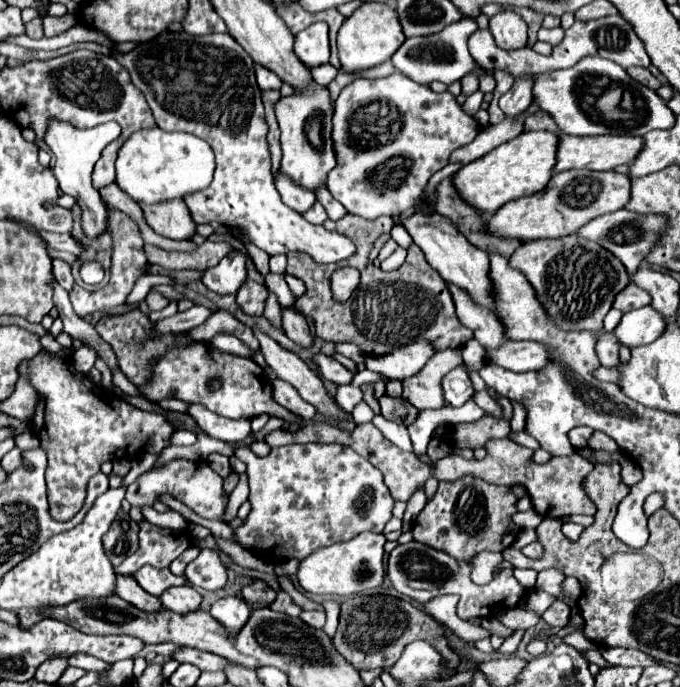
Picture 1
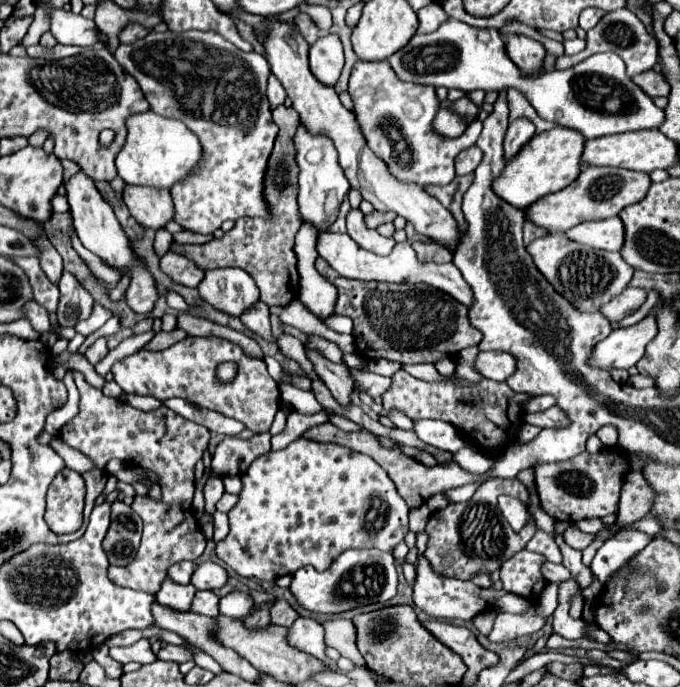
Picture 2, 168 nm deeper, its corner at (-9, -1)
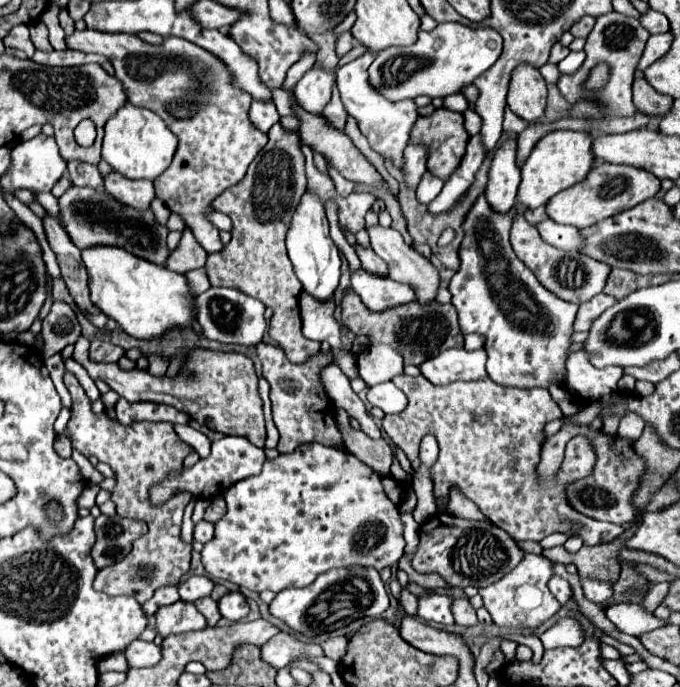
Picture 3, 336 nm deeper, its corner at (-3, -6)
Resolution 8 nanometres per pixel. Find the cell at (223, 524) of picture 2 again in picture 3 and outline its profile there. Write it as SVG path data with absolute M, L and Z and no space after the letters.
M199 522L199 524L195 524L193 538L195 538L197 542L201 542L201 544L209 542L209 540L213 538L213 524L209 524L209 522Z

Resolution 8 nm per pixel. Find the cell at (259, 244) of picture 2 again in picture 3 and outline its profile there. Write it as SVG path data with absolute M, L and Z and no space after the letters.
M275 124L269 130L267 146L255 156L245 178L211 202L213 210L219 210L231 218L233 228L231 242L219 254L211 254L205 264L211 286L237 288L243 294L261 300L263 306L273 308L269 336L279 344L279 348L285 350L285 356L291 362L305 362L319 350L319 342L307 340L301 334L301 318L297 308L301 286L295 278L285 248L293 212L297 210L305 190L305 156L301 152L299 138L287 132L281 124Z

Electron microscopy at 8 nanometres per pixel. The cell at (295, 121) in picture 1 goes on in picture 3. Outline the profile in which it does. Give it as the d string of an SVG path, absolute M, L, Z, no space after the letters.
M305 192L299 208L295 210L287 234L287 250L289 250L289 260L293 262L293 270L303 286L303 292L307 292L319 302L329 302L339 286L341 258L337 246L329 236L329 222L325 216L325 208L315 194Z

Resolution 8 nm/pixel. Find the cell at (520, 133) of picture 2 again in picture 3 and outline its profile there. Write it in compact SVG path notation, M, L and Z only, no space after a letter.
M507 140L495 154L493 166L489 170L489 184L485 198L489 202L489 208L499 214L505 214L515 206L517 188L521 182L521 174L515 164L515 150L517 142Z

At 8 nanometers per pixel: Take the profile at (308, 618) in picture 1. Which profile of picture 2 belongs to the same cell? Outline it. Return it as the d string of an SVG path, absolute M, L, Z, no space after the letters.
M299 617L289 629L289 643L305 653L313 653L313 657L325 657L325 629L319 621L311 617Z

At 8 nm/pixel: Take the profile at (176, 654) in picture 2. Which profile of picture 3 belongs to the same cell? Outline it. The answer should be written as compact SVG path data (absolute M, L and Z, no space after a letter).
M133 640L125 648L125 658L131 668L143 668L143 666L155 666L161 658L161 650L155 642L143 642L143 640Z

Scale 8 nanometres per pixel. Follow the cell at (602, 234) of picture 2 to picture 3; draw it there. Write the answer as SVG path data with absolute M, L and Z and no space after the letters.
M551 218L541 220L539 224L535 224L537 232L541 234L541 238L545 242L549 242L551 246L557 246L561 250L575 250L579 252L583 238L579 238L579 232L575 226L565 226L565 224L557 224Z

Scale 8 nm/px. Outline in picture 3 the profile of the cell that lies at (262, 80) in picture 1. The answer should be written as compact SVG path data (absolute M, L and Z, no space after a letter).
M253 102L249 110L249 120L257 130L267 134L269 128L279 122L279 114L273 102Z

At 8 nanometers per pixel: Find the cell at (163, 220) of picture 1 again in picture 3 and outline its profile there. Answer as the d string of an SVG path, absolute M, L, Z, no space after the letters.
M111 170L105 178L105 190L119 198L119 202L127 204L127 206L135 206L137 210L145 210L151 200L155 198L155 190L153 190L153 182L151 180L129 180L123 174Z

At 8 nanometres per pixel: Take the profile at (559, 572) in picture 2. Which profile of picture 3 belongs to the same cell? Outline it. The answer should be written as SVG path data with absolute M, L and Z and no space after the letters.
M553 576L553 578L551 578L549 590L551 590L551 594L561 602L561 606L565 606L565 604L571 600L571 596L573 596L569 582L563 580L561 576Z

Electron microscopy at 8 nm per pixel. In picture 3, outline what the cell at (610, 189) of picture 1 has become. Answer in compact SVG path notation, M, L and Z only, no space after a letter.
M595 164L587 178L549 200L547 212L559 224L571 224L575 228L587 228L595 222L601 222L609 216L615 216L623 210L629 210L649 198L653 198L661 190L661 180L655 178L649 170L627 166L627 164Z

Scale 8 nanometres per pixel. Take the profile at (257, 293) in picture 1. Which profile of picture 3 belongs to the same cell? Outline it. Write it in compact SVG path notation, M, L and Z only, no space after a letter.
M259 344L257 346L259 360L263 364L263 378L271 386L271 408L273 408L273 422L281 434L281 440L277 444L279 454L293 452L301 444L319 442L323 446L341 446L343 438L335 422L335 402L327 396L325 386L321 382L321 370L329 364L333 364L333 348L327 352L319 350L311 358L307 358L301 364L287 362L287 356L283 350L271 344Z

